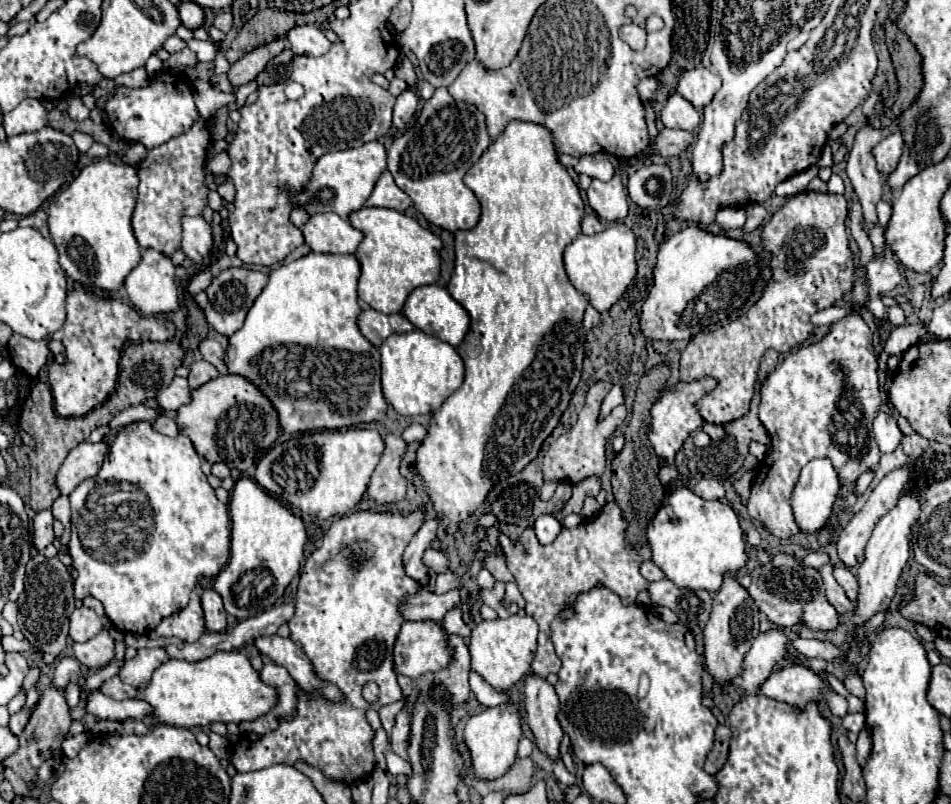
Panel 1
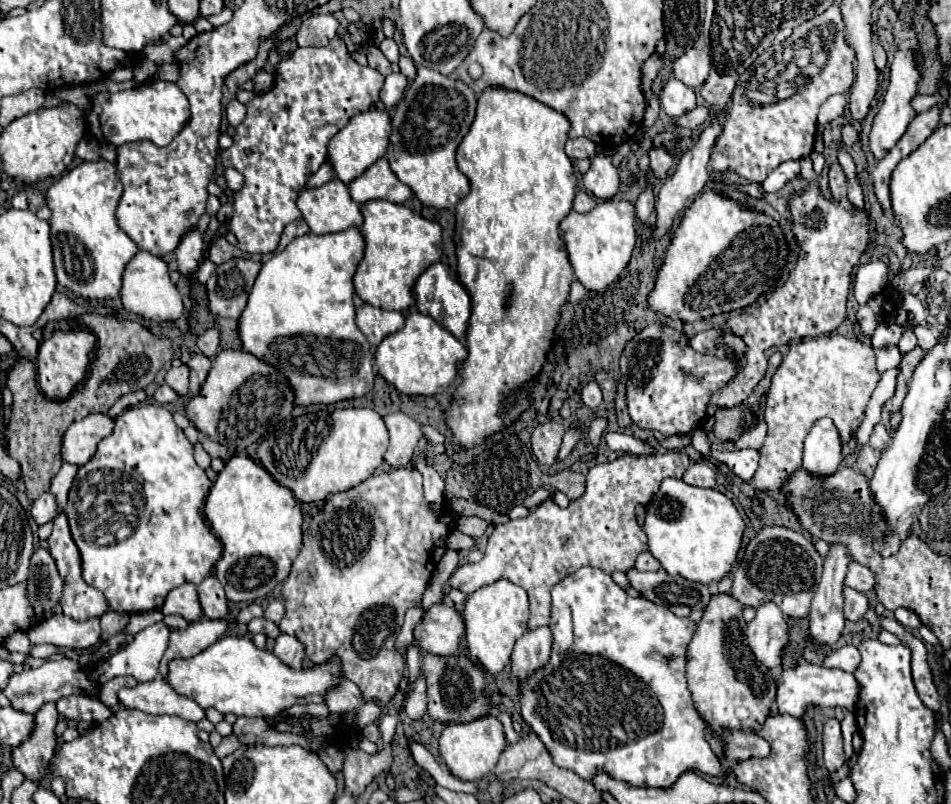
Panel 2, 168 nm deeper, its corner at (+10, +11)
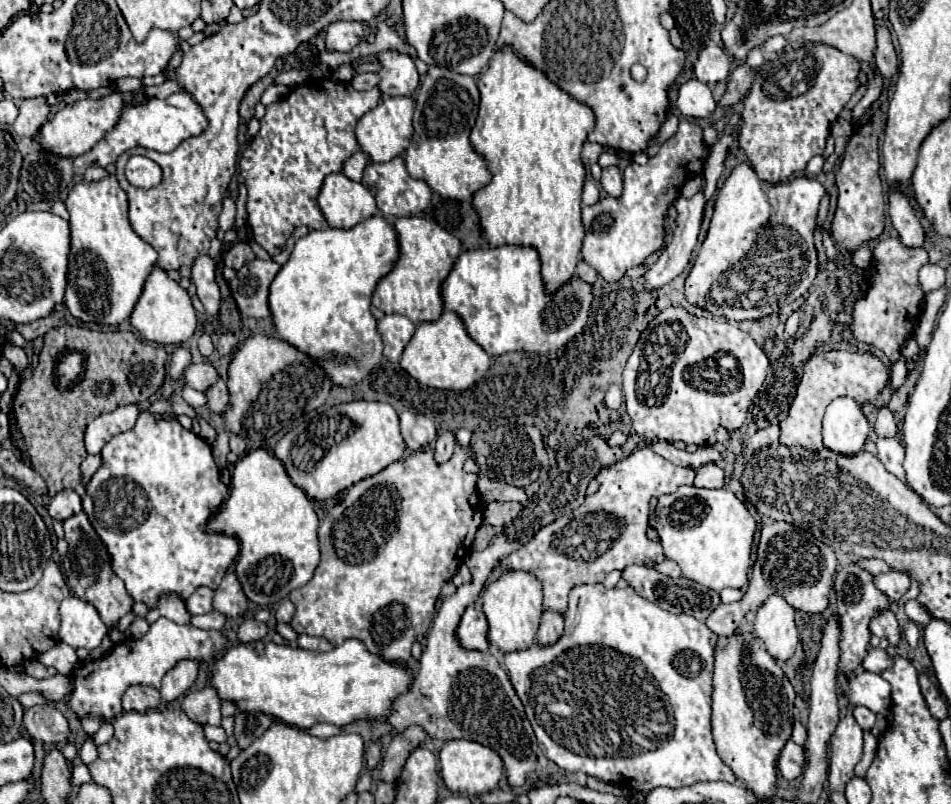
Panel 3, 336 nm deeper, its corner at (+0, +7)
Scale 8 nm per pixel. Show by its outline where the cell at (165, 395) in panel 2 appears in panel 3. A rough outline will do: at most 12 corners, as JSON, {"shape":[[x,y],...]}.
{"shape":[[188,385],[182,389],[182,399],[190,407],[206,405],[206,393]]}

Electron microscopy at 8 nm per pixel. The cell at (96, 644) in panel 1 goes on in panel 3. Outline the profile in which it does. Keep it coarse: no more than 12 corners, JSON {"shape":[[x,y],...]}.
{"shape":[[62,601],[60,639],[96,649],[108,633],[96,607]]}

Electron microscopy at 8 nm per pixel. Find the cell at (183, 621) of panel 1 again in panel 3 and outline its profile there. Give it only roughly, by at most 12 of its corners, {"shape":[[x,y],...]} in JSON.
{"shape":[[198,587],[186,607],[192,615],[212,611],[214,591]]}

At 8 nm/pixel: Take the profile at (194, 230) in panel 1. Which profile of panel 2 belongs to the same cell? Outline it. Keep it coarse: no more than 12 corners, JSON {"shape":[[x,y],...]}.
{"shape":[[194,227],[174,251],[182,275],[202,261],[202,231]]}

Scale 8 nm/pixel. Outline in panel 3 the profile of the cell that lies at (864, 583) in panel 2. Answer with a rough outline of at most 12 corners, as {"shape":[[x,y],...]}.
{"shape":[[908,573],[876,575],[874,583],[892,601],[910,589]]}

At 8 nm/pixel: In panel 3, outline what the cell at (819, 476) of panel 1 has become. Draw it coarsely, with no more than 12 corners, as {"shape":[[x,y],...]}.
{"shape":[[852,397],[824,413],[824,447],[854,455],[870,425]]}

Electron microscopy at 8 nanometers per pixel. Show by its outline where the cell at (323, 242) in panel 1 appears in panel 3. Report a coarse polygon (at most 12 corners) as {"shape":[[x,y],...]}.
{"shape":[[330,173],[318,195],[330,227],[378,213],[368,187]]}

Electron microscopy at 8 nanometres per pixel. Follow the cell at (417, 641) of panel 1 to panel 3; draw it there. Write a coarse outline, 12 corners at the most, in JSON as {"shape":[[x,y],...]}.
{"shape":[[468,607],[458,625],[466,649],[488,651],[488,621]]}

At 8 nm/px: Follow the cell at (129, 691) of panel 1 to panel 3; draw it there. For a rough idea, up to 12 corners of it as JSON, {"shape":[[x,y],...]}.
{"shape":[[132,685],[124,697],[124,711],[148,711],[161,704],[154,687]]}

